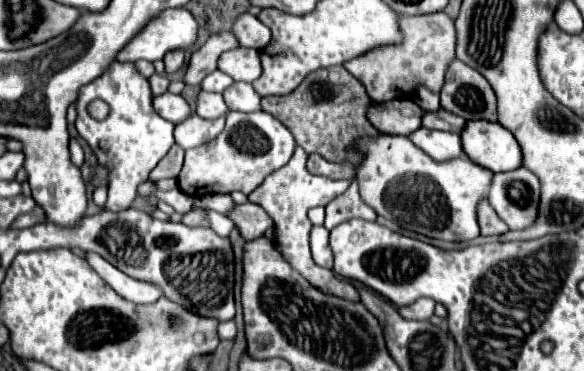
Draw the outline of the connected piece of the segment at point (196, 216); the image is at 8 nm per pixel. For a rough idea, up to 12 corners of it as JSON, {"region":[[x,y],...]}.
{"region":[[192,209],[184,215],[182,221],[186,225],[204,225],[208,221],[204,219],[202,209]]}

